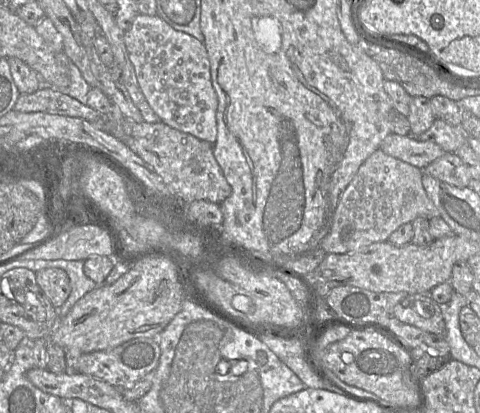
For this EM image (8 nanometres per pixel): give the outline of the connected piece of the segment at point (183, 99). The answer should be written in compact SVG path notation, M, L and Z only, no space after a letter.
M144 14L135 17L131 27L124 34L124 43L140 89L161 121L214 145L217 138L218 98L212 85L210 61L204 43L187 33L175 30L157 15Z

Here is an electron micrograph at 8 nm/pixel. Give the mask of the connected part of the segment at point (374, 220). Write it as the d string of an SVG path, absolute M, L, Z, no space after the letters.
M381 149L376 150L359 167L344 190L330 231L319 247L327 254L353 252L375 242L387 241L399 226L417 217L438 217L439 212L423 187L422 175L422 169L389 156Z

